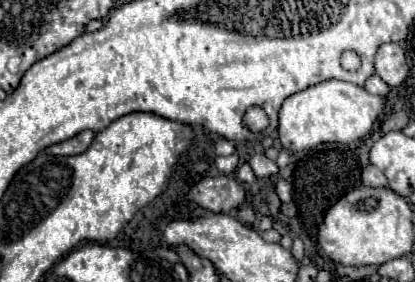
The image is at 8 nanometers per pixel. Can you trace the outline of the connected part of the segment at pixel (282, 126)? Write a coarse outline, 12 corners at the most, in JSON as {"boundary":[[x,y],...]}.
{"boundary":[[346,81],[290,95],[278,111],[292,153],[368,135],[384,99]]}

